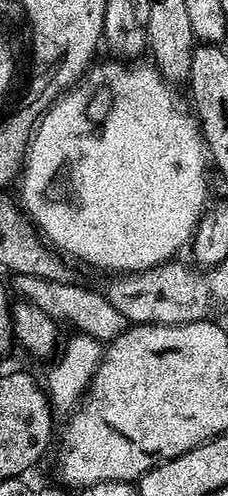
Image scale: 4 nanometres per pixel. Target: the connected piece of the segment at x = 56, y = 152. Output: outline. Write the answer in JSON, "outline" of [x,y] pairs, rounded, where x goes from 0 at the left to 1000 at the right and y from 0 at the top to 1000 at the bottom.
{"outline":[[[491,121],[395,131],[390,139],[342,157],[329,171],[307,173],[193,230],[180,232],[110,300],[110,333],[92,339],[70,397],[114,440],[154,458],[158,470],[246,510],[289,522],[342,520],[373,536],[408,544],[465,544],[478,556],[518,552],[588,552],[614,544],[658,544],[719,528],[763,526],[781,518],[776,504],[833,494],[846,472],[886,431],[921,413],[917,343],[925,321],[917,300],[899,294],[899,272],[882,266],[882,250],[864,244],[833,208],[772,190],[763,175],[689,143],[689,135],[654,121]]]}

